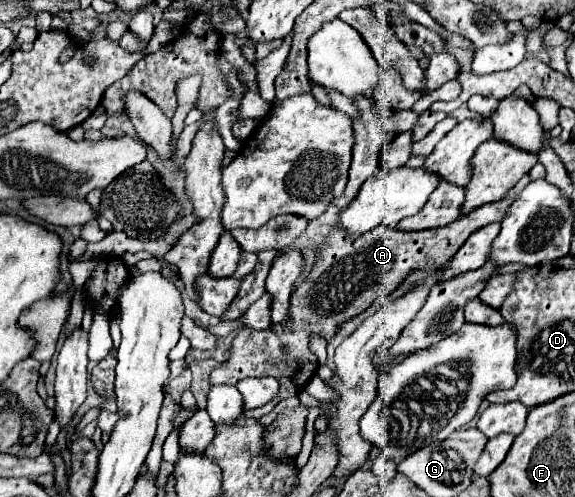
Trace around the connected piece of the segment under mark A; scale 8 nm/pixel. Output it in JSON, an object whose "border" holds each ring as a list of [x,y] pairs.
{"border":[[[508,195],[502,201],[482,205],[474,209],[474,213],[458,217],[442,229],[424,229],[422,233],[402,233],[400,229],[378,225],[370,233],[350,241],[350,237],[342,237],[342,233],[334,229],[330,237],[326,237],[326,245],[322,245],[318,251],[320,259],[316,261],[314,269],[296,285],[292,293],[288,329],[282,325],[274,325],[266,331],[242,327],[234,339],[228,361],[212,371],[212,385],[236,385],[246,377],[276,377],[282,383],[282,397],[272,399],[264,407],[246,411],[246,417],[268,415],[280,399],[296,395],[316,373],[318,359],[308,349],[310,333],[320,333],[328,339],[342,321],[362,313],[374,299],[392,293],[410,271],[426,267],[430,259],[434,261],[432,267],[446,263],[446,259],[450,259],[476,229],[490,223],[500,223],[512,201],[514,197]]]}

